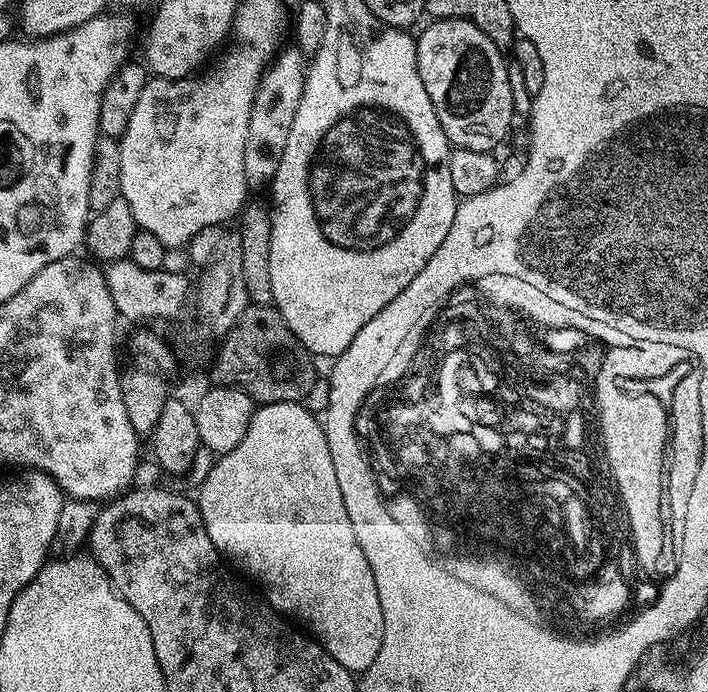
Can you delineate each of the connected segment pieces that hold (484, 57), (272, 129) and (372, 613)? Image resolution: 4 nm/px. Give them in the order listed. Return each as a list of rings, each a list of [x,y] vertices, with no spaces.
[[[433,19],[429,23],[424,33],[415,37],[418,74],[422,74],[422,86],[426,86],[426,94],[430,96],[434,114],[449,145],[479,152],[496,150],[512,128],[512,111],[516,108],[516,100],[512,97],[514,76],[509,61],[508,64],[504,61],[505,53],[468,19]]]
[[[296,46],[277,51],[254,94],[254,106],[250,110],[250,130],[246,134],[246,182],[249,189],[267,189],[278,174],[278,162],[282,162],[282,150],[290,139],[290,126],[294,126],[294,114],[298,114],[298,102],[302,102],[302,90],[306,75],[306,56]]]
[[[278,402],[257,407],[256,413],[250,418],[250,426],[246,430],[242,442],[238,442],[238,446],[234,446],[234,450],[223,453],[217,459],[220,461],[209,470],[208,477],[205,478],[204,485],[200,488],[200,496],[198,495],[200,513],[202,522],[206,526],[206,534],[210,534],[210,542],[214,542],[214,546],[221,556],[231,561],[241,573],[244,571],[250,579],[256,580],[255,587],[259,589],[263,599],[271,608],[275,608],[285,618],[297,616],[305,624],[303,627],[311,633],[316,643],[321,644],[346,671],[363,674],[370,666],[370,662],[374,662],[374,658],[378,658],[378,650],[382,650],[384,641],[382,602],[378,602],[378,586],[374,586],[374,570],[370,570],[370,562],[366,562],[366,554],[362,554],[362,546],[358,546],[354,526],[350,526],[350,514],[346,514],[346,502],[342,502],[342,490],[338,490],[338,474],[334,474],[334,462],[330,458],[330,446],[326,442],[324,425],[317,417],[315,420],[303,408],[304,406],[300,402],[295,404]]]

